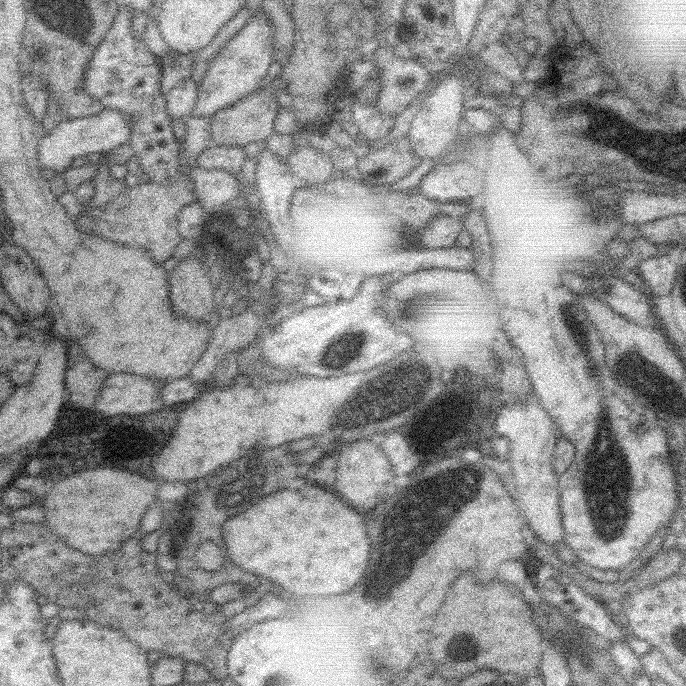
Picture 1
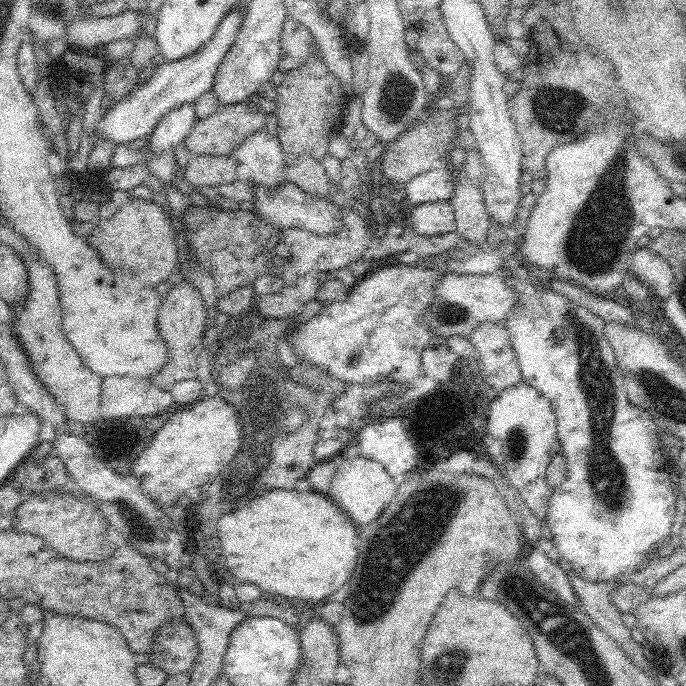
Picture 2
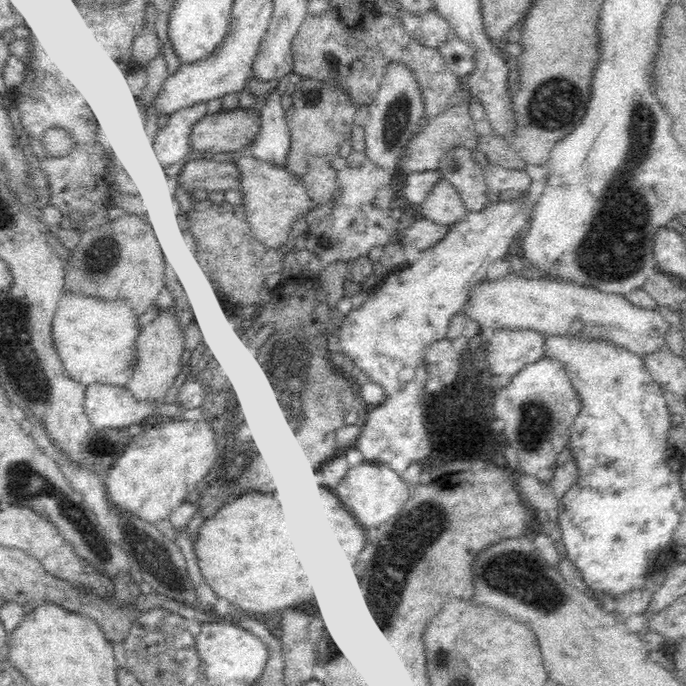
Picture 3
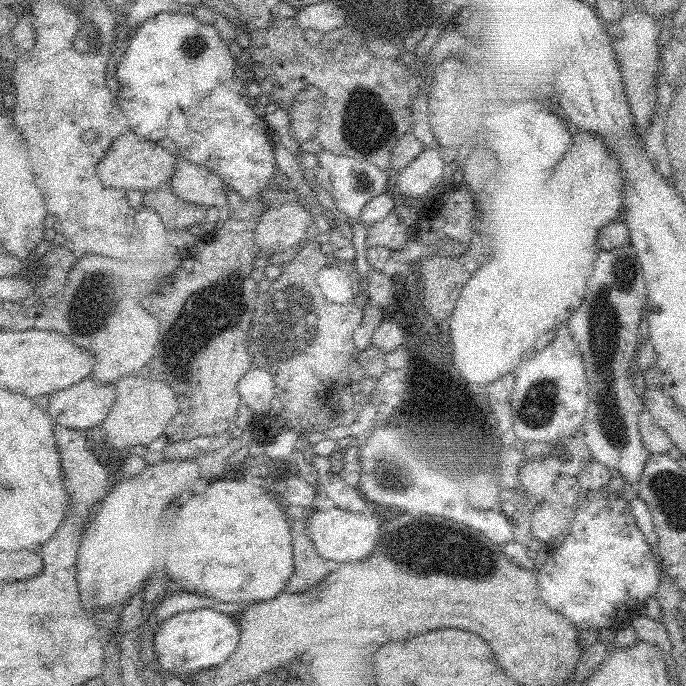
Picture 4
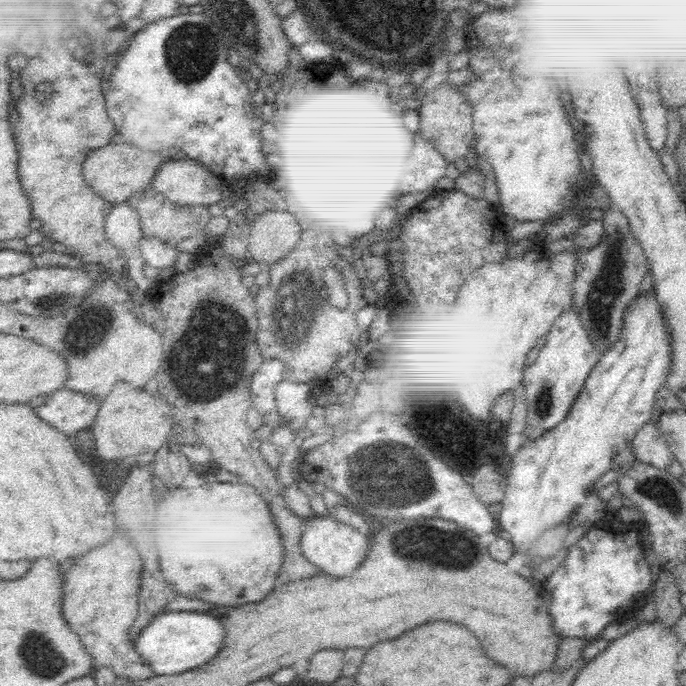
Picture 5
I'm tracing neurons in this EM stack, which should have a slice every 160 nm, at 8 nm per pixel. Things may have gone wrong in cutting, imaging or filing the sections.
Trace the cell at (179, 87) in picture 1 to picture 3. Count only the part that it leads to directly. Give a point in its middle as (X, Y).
(173, 145)

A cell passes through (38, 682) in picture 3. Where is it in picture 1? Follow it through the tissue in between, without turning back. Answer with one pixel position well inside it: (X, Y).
(101, 668)

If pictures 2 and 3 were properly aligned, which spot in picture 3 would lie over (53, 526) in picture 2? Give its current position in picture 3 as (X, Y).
(45, 530)

